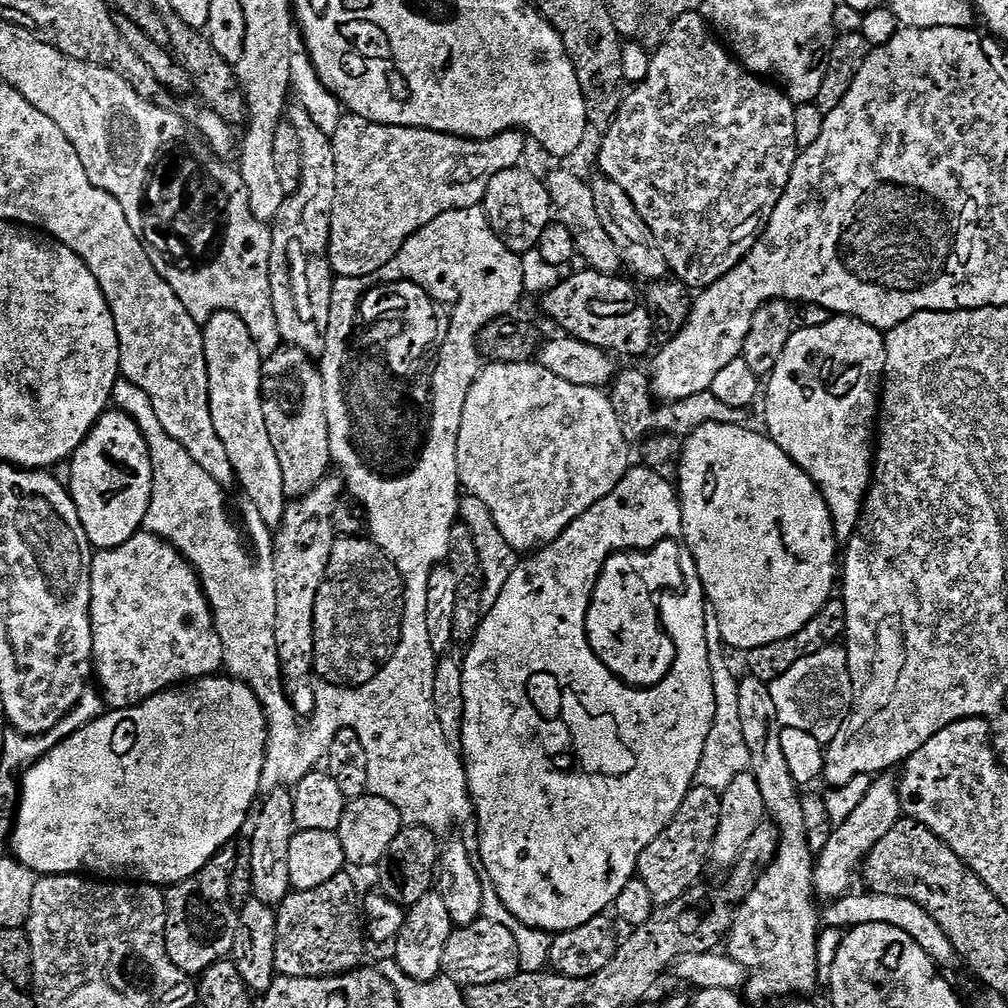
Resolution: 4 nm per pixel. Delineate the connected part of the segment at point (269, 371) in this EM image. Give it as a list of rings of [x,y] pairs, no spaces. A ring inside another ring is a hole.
[[[282,346],[261,363],[260,375],[262,414],[282,466],[282,478],[286,482],[311,481],[313,477],[325,475],[332,464],[330,428],[326,422],[323,378],[317,361],[301,348]]]

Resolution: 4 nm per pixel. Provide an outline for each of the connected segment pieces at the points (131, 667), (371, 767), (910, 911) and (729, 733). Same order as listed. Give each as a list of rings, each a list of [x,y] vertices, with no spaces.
[[[147,530],[137,532],[122,546],[93,555],[90,618],[94,676],[100,679],[109,709],[133,708],[159,692],[219,673],[225,667],[222,638],[196,569],[173,544]]]
[[[404,596],[404,621],[402,622],[402,630],[400,631],[400,644],[392,651],[392,656],[388,659],[388,663],[381,668],[378,675],[375,676],[368,684],[362,684],[358,688],[337,688],[335,684],[324,684],[316,689],[316,706],[312,710],[310,719],[307,721],[308,729],[300,732],[301,721],[298,719],[297,713],[291,716],[284,716],[284,712],[280,712],[280,716],[276,716],[276,740],[272,740],[272,750],[267,753],[264,758],[264,780],[269,785],[276,786],[294,786],[302,779],[307,772],[313,771],[317,767],[316,764],[325,759],[328,747],[334,742],[337,733],[344,728],[352,728],[358,734],[358,738],[362,742],[362,746],[366,750],[366,766],[368,767],[368,792],[374,796],[386,798],[386,802],[390,802],[400,812],[400,819],[405,825],[415,826],[417,828],[429,828],[431,832],[443,834],[448,828],[448,820],[456,820],[464,812],[464,807],[469,807],[470,797],[468,795],[468,770],[464,767],[464,761],[461,753],[446,740],[446,735],[442,732],[442,727],[438,722],[438,715],[435,714],[434,708],[434,680],[435,670],[438,661],[438,654],[431,648],[430,635],[426,626],[426,604],[427,596],[416,596],[416,600],[412,600],[412,596]]]
[[[867,891],[866,894],[849,893],[847,896],[835,899],[828,910],[824,910],[822,914],[823,921],[834,928],[844,928],[843,930],[856,927],[858,925],[870,924],[886,924],[894,926],[909,934],[918,942],[918,946],[927,952],[937,967],[943,968],[945,971],[956,970],[963,967],[963,960],[953,948],[945,931],[938,926],[938,922],[931,918],[928,911],[923,910],[918,903],[902,898],[901,895],[884,895],[874,891]]]
[[[711,606],[706,607],[706,650],[710,658],[716,709],[710,734],[706,738],[706,746],[702,746],[702,762],[698,762],[695,783],[701,788],[721,793],[726,786],[730,786],[730,782],[734,782],[734,778],[738,778],[738,774],[749,771],[752,760],[742,732],[741,713],[738,710],[740,680],[732,673],[732,664],[728,661],[730,649],[722,638],[721,628],[718,627],[718,614]]]

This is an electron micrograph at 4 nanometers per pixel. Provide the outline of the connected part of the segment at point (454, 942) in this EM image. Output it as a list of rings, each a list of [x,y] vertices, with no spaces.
[[[483,918],[472,924],[453,927],[450,938],[446,942],[446,950],[442,954],[442,972],[456,984],[485,984],[486,982],[502,982],[515,976],[520,971],[520,955],[514,940],[514,934],[506,930],[498,922],[490,922]]]

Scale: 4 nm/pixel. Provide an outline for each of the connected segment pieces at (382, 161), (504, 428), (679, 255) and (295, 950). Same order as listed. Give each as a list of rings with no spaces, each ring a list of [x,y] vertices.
[[[351,114],[341,115],[338,130],[332,136],[334,146],[334,166],[338,166],[338,186],[334,194],[334,206],[332,207],[332,217],[330,218],[330,246],[328,247],[328,261],[332,263],[332,270],[336,276],[365,276],[374,274],[374,270],[382,270],[386,262],[390,262],[402,250],[402,246],[414,233],[422,230],[434,218],[438,218],[447,212],[453,212],[456,208],[475,208],[483,205],[484,195],[490,186],[490,182],[502,170],[517,167],[524,156],[525,133],[519,130],[503,132],[497,136],[492,136],[489,140],[470,140],[463,136],[451,136],[449,132],[435,132],[429,128],[407,128],[406,126],[394,126],[393,124],[379,124],[370,122],[361,116]]]
[[[529,362],[527,364],[489,363],[487,366],[481,367],[480,373],[476,375],[475,382],[470,386],[470,394],[466,394],[466,406],[462,409],[462,430],[458,430],[458,474],[460,475],[460,486],[465,493],[482,498],[482,502],[486,502],[486,510],[490,510],[490,514],[494,514],[494,522],[498,526],[498,530],[502,530],[502,538],[506,538],[506,542],[510,542],[510,546],[516,553],[532,554],[543,548],[545,544],[554,543],[570,526],[570,522],[574,522],[586,510],[590,510],[590,506],[594,506],[602,498],[606,498],[606,494],[610,494],[610,490],[614,490],[614,486],[618,486],[618,482],[622,482],[622,478],[627,474],[630,467],[628,448],[630,448],[630,442],[626,438],[622,422],[614,410],[612,397],[607,391],[591,388],[590,386],[574,386],[574,382],[566,382],[566,378],[558,378],[558,374],[552,374],[550,370],[546,370],[538,362]]]
[[[699,11],[687,12],[679,16],[672,23],[672,29],[668,31],[666,39],[653,52],[656,53],[653,54],[652,61],[648,64],[648,73],[645,74],[644,81],[633,92],[631,89],[625,95],[614,122],[608,128],[608,132],[603,135],[598,168],[603,175],[618,182],[618,186],[626,190],[634,206],[638,206],[638,214],[642,214],[646,226],[651,230],[652,240],[668,259],[671,275],[676,275],[688,288],[703,290],[708,285],[721,280],[726,274],[730,274],[734,266],[744,261],[744,255],[756,245],[760,233],[764,231],[769,218],[774,214],[774,206],[778,206],[790,182],[790,174],[796,165],[798,149],[795,138],[795,112],[797,105],[793,104],[787,92],[781,90],[775,83],[748,71],[717,39],[708,21]]]
[[[347,871],[340,872],[330,882],[322,882],[322,886],[314,886],[314,890],[305,892],[291,891],[288,897],[280,903],[276,914],[276,941],[274,942],[274,962],[276,972],[281,976],[326,976],[329,974],[339,974],[355,969],[361,963],[360,955],[364,952],[364,940],[366,941],[366,924],[362,919],[362,892],[356,889],[354,881],[348,877]]]

